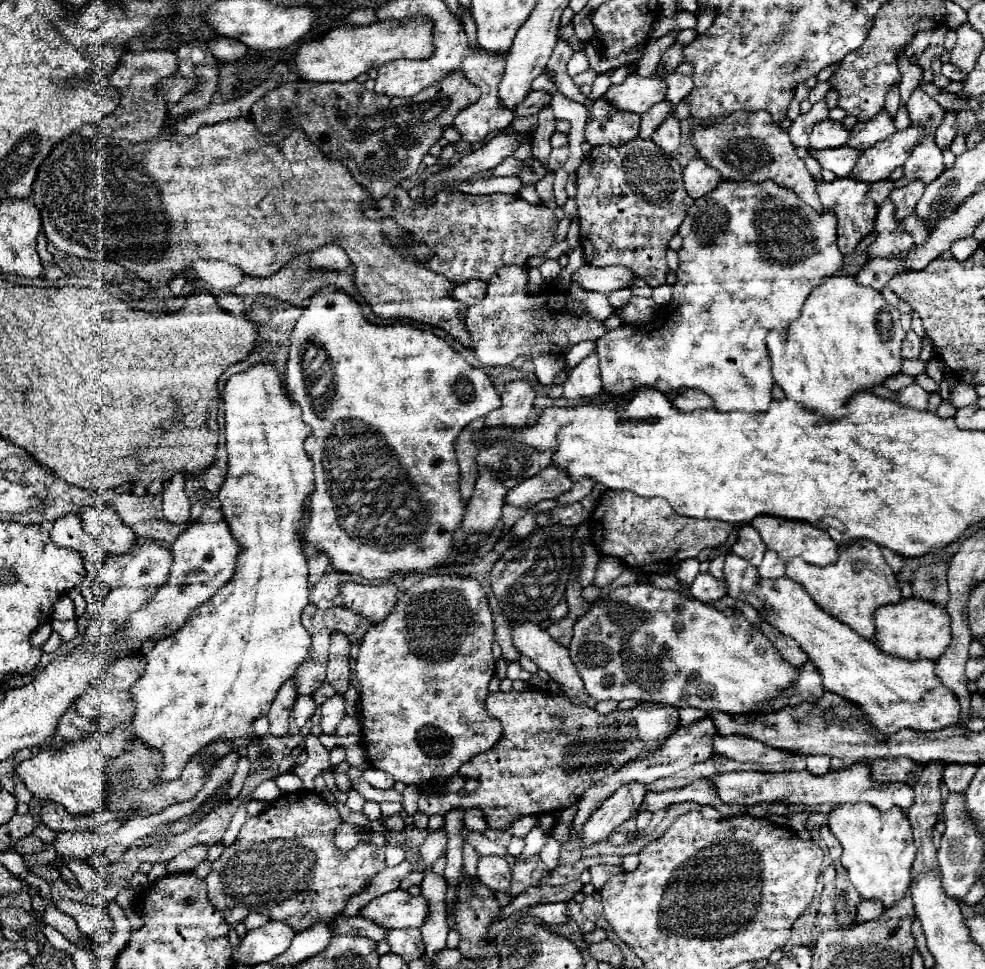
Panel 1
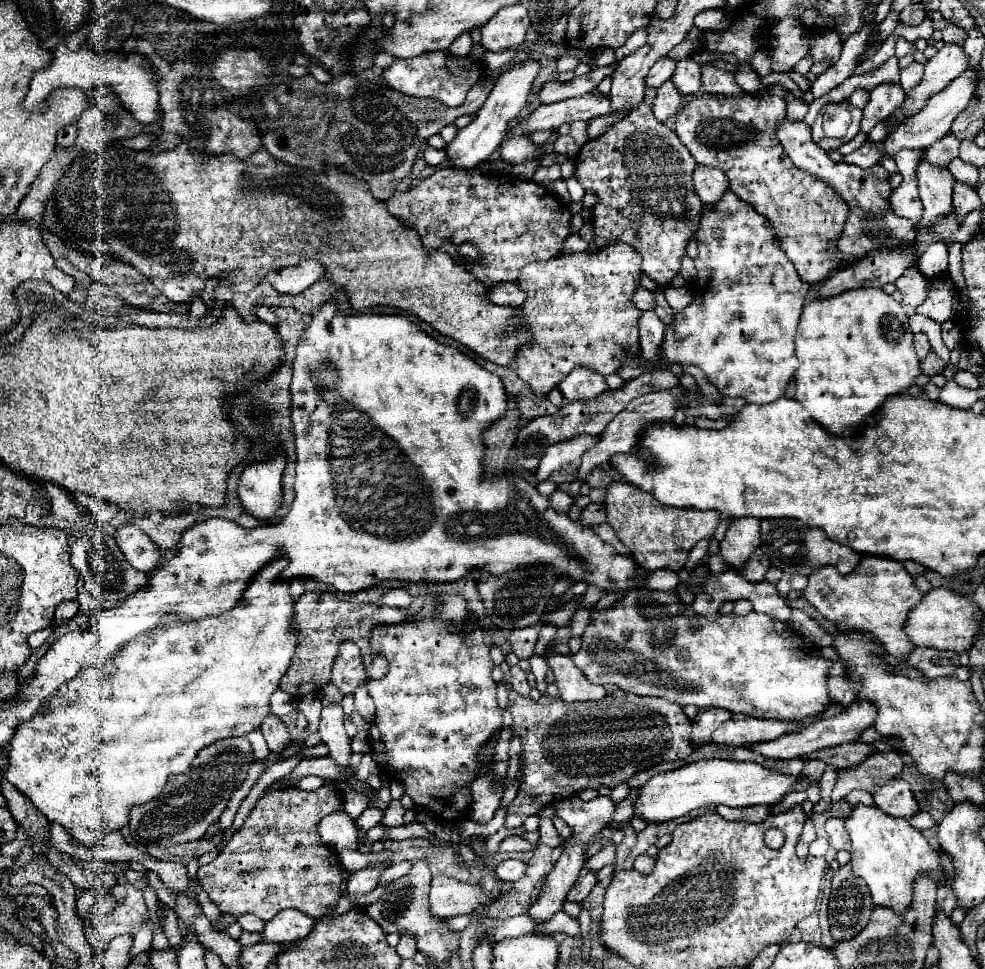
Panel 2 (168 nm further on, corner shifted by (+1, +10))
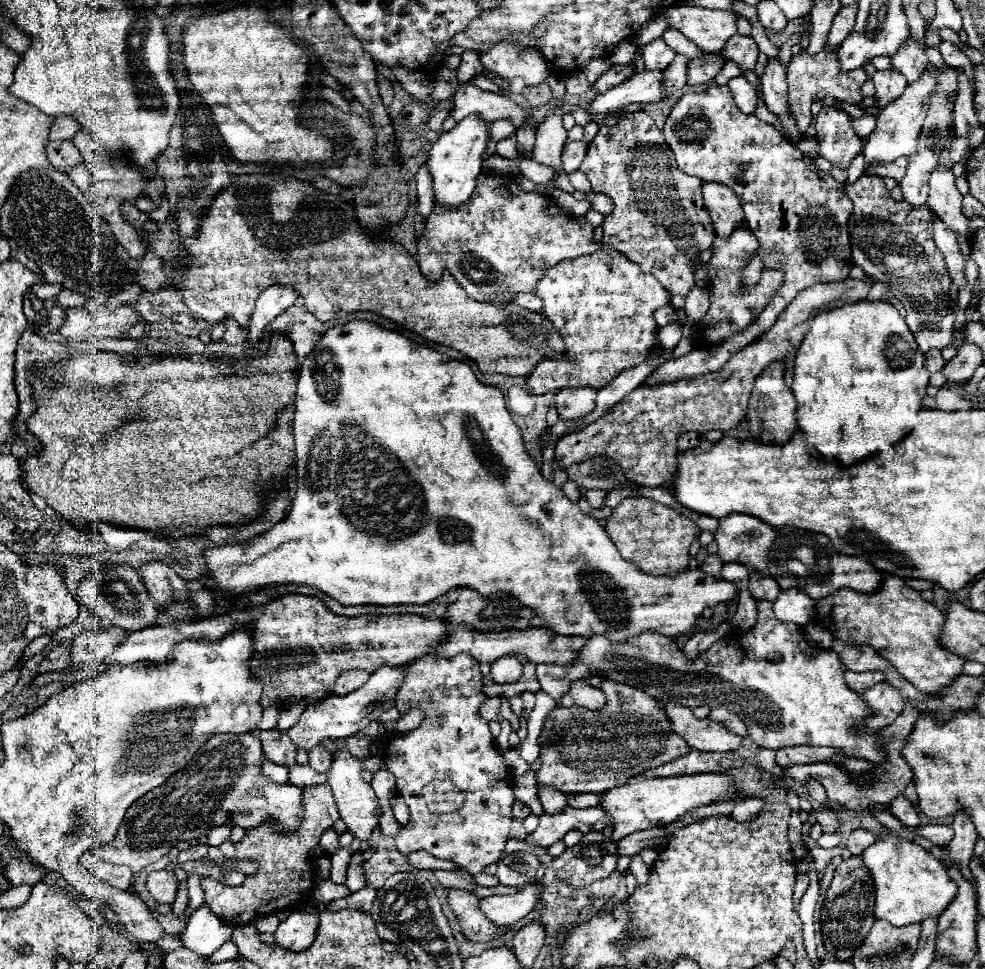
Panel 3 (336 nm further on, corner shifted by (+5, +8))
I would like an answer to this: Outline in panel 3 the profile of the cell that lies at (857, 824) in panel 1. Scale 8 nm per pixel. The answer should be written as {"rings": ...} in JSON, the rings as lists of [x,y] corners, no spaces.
{"rings":[[[893,834],[877,836],[877,842],[863,850],[861,858],[875,880],[875,918],[887,920],[893,926],[901,928],[927,918],[939,918],[947,904],[955,898],[957,884],[951,876],[947,876],[945,864],[905,838]]]}

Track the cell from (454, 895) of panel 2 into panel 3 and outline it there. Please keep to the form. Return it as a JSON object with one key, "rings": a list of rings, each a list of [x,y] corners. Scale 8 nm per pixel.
{"rings":[[[531,884],[511,896],[487,896],[481,900],[481,910],[495,924],[513,924],[523,920],[541,900],[543,884]]]}

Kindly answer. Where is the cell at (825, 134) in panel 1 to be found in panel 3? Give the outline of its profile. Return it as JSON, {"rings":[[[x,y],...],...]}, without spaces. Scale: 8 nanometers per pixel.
{"rings":[[[821,108],[815,120],[815,128],[821,156],[827,158],[833,166],[849,168],[851,160],[861,154],[863,140],[853,132],[851,116],[847,116],[847,112],[835,108]]]}

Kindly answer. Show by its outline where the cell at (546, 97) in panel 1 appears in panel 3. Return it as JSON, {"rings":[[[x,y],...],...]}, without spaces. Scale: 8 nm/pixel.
{"rings":[[[611,66],[595,84],[593,90],[597,92],[607,92],[609,88],[613,88],[615,84],[623,84],[623,80],[629,80],[635,74],[635,68],[631,66]]]}

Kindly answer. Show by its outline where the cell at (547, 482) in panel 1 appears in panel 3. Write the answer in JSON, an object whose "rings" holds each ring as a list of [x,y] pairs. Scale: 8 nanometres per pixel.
{"rings":[[[847,278],[833,284],[815,284],[799,292],[799,296],[795,296],[795,300],[783,310],[783,316],[779,316],[771,330],[767,330],[759,340],[731,356],[721,370],[687,380],[677,380],[671,384],[641,384],[595,424],[587,426],[581,432],[559,438],[555,446],[555,460],[561,468],[569,468],[571,464],[587,458],[607,456],[621,466],[629,482],[649,488],[663,486],[675,474],[675,456],[679,454],[677,438],[683,432],[693,430],[705,434],[707,430],[727,432],[731,428],[737,428],[739,422],[747,416],[749,396],[753,392],[753,382],[759,372],[763,372],[763,368],[767,368],[767,364],[773,364],[775,360],[787,362],[791,356],[795,356],[817,312],[865,300],[871,284],[873,282],[869,278]]]}

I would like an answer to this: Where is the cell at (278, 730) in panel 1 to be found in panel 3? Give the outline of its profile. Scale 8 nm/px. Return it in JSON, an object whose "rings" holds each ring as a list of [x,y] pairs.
{"rings":[[[273,728],[273,730],[261,730],[261,732],[257,732],[257,736],[261,738],[267,760],[271,760],[273,764],[279,764],[279,766],[297,764],[297,760],[295,760],[297,748],[287,734]]]}

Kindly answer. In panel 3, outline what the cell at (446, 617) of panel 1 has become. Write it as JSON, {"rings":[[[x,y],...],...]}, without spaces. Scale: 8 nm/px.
{"rings":[[[459,654],[459,656],[453,656],[453,658],[423,656],[423,658],[417,658],[417,660],[409,662],[409,664],[405,666],[405,674],[407,674],[405,684],[403,684],[401,690],[397,692],[397,708],[401,710],[401,714],[405,714],[409,708],[419,708],[419,710],[423,710],[427,716],[425,716],[425,720],[421,722],[421,726],[415,728],[413,732],[391,736],[389,744],[387,744],[385,750],[383,750],[385,766],[387,766],[387,770],[395,776],[395,780],[397,780],[397,794],[405,800],[405,804],[407,804],[407,808],[409,808],[409,814],[411,814],[409,824],[395,836],[395,846],[397,846],[397,850],[399,850],[401,854],[409,854],[409,852],[415,852],[415,850],[425,850],[425,852],[429,852],[429,854],[435,856],[435,858],[453,860],[453,862],[459,864],[463,870],[467,870],[471,876],[475,876],[475,874],[479,874],[485,866],[489,866],[489,864],[493,864],[493,862],[497,862],[497,860],[501,858],[501,854],[503,854],[503,850],[505,850],[505,846],[507,846],[507,840],[511,838],[511,820],[513,820],[513,816],[511,816],[511,806],[513,806],[513,802],[515,802],[513,788],[511,788],[511,786],[513,786],[513,776],[511,776],[511,772],[507,772],[505,760],[503,760],[501,752],[499,752],[497,746],[495,746],[495,740],[493,740],[493,736],[491,736],[491,732],[489,732],[489,722],[479,716],[479,706],[485,702],[485,694],[483,694],[483,690],[481,690],[481,686],[483,686],[483,684],[481,684],[483,676],[481,676],[481,670],[479,670],[479,662],[477,662],[473,656],[467,656],[467,654]]]}

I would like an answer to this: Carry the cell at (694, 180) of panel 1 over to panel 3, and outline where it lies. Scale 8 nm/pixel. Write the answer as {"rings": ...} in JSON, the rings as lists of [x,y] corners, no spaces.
{"rings":[[[707,182],[703,184],[703,198],[705,198],[705,208],[713,218],[713,228],[717,236],[725,238],[731,236],[735,228],[747,226],[739,198],[735,196],[735,192],[731,192],[731,188]]]}

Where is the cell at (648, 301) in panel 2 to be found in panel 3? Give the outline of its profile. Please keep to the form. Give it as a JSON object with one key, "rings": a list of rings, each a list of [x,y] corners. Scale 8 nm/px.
{"rings":[[[673,306],[659,308],[659,310],[655,312],[655,320],[657,320],[659,326],[667,326],[667,324],[671,324],[671,322],[681,322],[679,316],[677,316],[677,310],[675,310]]]}

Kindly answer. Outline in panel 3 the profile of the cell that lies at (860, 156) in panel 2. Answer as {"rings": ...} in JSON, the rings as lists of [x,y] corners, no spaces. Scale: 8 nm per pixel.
{"rings":[[[897,158],[891,164],[873,164],[869,172],[877,174],[881,178],[889,176],[889,178],[893,178],[899,184],[899,180],[905,176],[905,170],[907,170],[907,158]]]}

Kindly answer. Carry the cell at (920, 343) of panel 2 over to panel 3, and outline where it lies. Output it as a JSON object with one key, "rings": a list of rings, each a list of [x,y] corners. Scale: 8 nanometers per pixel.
{"rings":[[[931,350],[925,354],[925,368],[933,374],[939,372],[943,366],[947,364],[947,360],[941,356],[941,350]]]}

